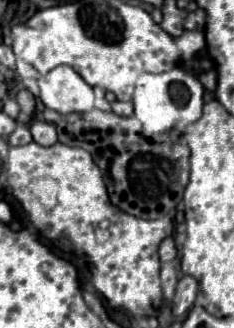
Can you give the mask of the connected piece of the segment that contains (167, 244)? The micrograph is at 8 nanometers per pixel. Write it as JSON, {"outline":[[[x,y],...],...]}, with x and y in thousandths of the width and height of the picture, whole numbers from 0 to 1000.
{"outline":[[[714,723],[679,753],[679,790],[688,790],[688,802],[731,802],[731,796],[748,796],[748,784],[756,784],[748,735],[739,735],[739,723]]]}

